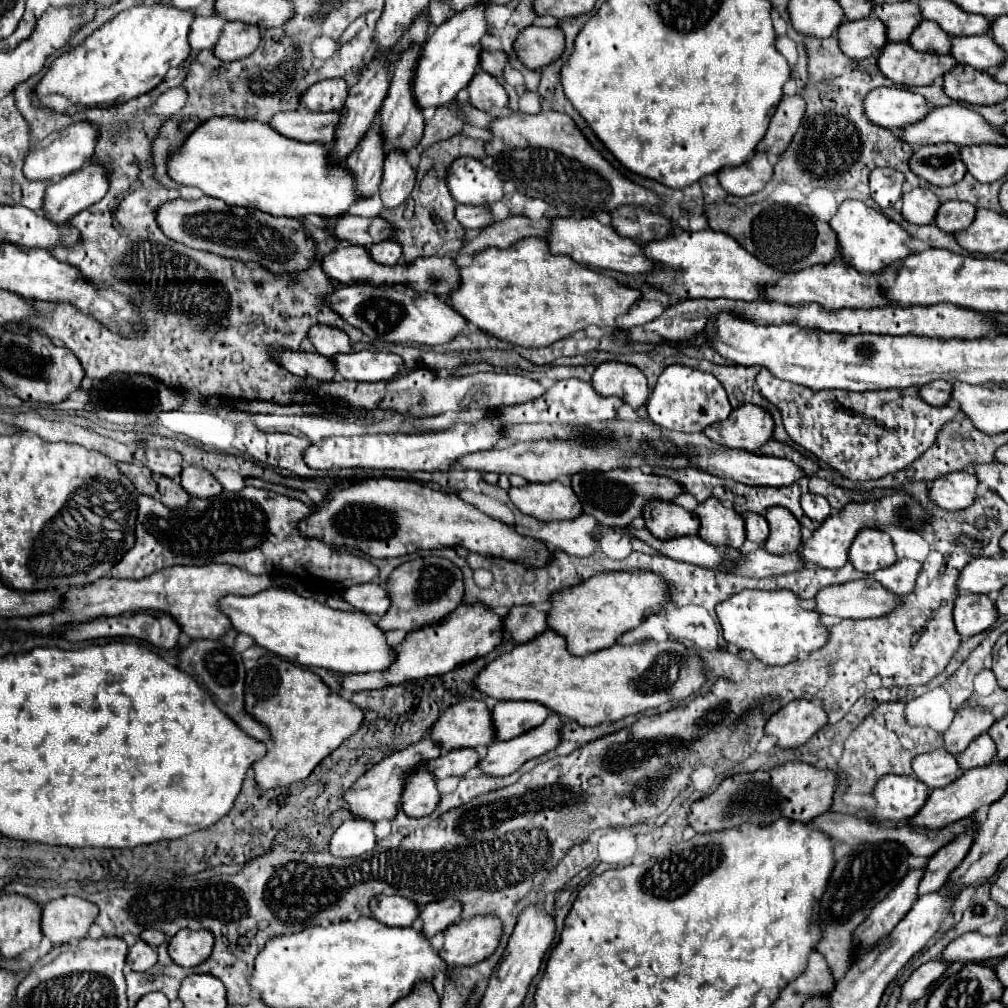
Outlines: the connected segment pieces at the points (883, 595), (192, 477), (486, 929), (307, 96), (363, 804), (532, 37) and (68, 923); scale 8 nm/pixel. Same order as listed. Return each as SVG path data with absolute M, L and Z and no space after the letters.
M874 579L848 581L826 587L816 595L816 609L822 615L840 619L870 619L892 613L900 605L900 597Z
M184 467L182 469L182 487L196 499L214 497L222 491L222 485L214 475L202 467Z
M472 917L450 925L444 931L444 945L438 955L450 969L474 965L494 953L502 935L498 917Z
M326 79L310 85L302 95L300 95L300 107L308 111L336 111L342 109L344 101L348 95L348 83L344 79Z
M422 739L422 741L402 749L402 751L396 751L394 755L388 755L380 763L376 763L344 793L344 799L346 799L352 815L354 817L366 817L370 821L380 821L380 819L392 821L400 809L400 801L402 801L404 785L406 785L406 775L412 773L416 767L422 767L430 759L436 759L440 755L442 755L442 747L438 747L438 743L434 743L432 739L430 741Z
M530 25L520 31L514 41L514 53L530 69L542 69L556 61L564 49L564 33L560 27Z
M66 895L44 905L42 933L52 943L68 943L72 939L84 939L96 917L98 907L94 903Z

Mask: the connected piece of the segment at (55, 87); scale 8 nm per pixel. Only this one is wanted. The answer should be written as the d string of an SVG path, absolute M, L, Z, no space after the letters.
M170 5L132 7L128 11L118 13L112 21L104 23L90 37L86 37L84 43L66 51L50 65L46 75L34 87L34 97L38 99L38 105L54 113L74 115L74 113L86 111L88 107L112 105L116 101L130 101L142 93L148 93L164 79L170 67L178 67L190 55L188 31L192 21L194 21L194 15L190 11L178 11Z

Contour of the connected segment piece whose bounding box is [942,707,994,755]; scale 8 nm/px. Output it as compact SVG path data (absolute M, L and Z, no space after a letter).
M974 707L958 709L952 725L942 733L946 751L952 755L962 753L970 745L970 741L988 731L992 723L994 717L984 709L974 709Z

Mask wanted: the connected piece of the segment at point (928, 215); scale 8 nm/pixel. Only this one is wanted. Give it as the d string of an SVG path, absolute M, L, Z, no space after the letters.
M912 189L902 195L902 217L914 225L928 225L934 221L940 207L932 189Z

